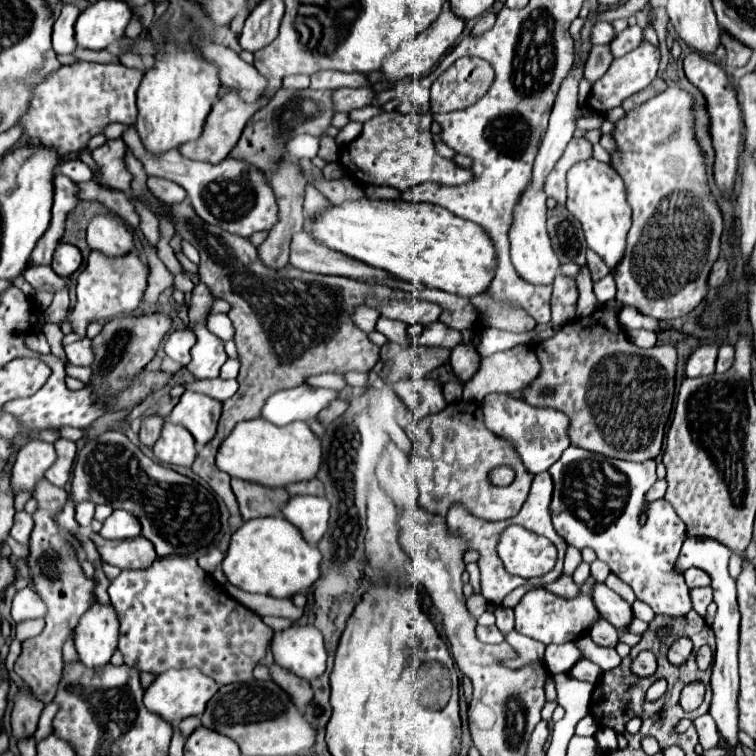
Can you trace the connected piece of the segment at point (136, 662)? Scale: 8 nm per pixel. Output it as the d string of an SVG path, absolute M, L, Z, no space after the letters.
M194 555L157 557L148 569L122 571L110 583L108 595L120 621L118 649L124 655L124 665L140 673L148 671L160 675L172 667L198 667L202 673L216 679L218 685L242 683L252 679L252 669L266 655L266 647L274 635L274 631L262 623L254 611L246 609L236 599L230 599L228 593L224 597L222 585L214 583L212 577L208 589L208 573L202 571Z

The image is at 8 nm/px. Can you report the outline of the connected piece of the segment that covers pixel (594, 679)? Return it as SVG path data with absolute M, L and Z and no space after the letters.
M580 659L572 669L570 669L570 675L578 681L588 681L588 683L598 683L602 671L600 667L596 667L596 663L588 661L588 659Z

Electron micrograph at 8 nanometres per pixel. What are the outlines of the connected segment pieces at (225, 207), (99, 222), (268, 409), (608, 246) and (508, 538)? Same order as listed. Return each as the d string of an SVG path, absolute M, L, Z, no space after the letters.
M128 127L124 131L122 139L134 151L134 155L144 163L144 169L148 175L172 179L178 185L182 185L188 193L188 199L190 199L194 211L206 223L212 223L228 233L250 237L256 231L270 229L278 221L278 207L276 207L272 187L270 187L266 175L260 173L256 167L250 167L248 163L240 163L230 157L226 157L224 163L210 165L210 163L186 159L178 151L168 151L164 155L148 155L144 151L134 127Z
M110 213L94 215L88 223L88 245L106 255L124 255L134 249L127 225Z
M300 385L294 389L284 389L268 397L262 407L262 417L274 425L288 425L294 421L308 421L316 417L332 399L338 397L338 391L332 389L312 389Z
M586 159L576 163L568 175L566 209L582 223L588 247L592 247L610 269L618 265L626 247L626 233L630 229L630 207L626 203L626 189L620 175L602 161Z
M511 525L502 533L498 555L508 573L528 579L552 571L556 563L556 547L546 537L519 525Z

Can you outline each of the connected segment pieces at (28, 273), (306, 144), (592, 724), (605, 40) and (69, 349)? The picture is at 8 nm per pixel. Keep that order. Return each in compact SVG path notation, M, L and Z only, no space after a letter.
M40 265L40 267L28 267L24 271L24 279L34 287L34 289L40 289L40 291L62 291L66 287L66 281L62 277L58 277L52 267L48 265Z
M298 135L294 137L292 141L288 141L288 153L294 155L296 159L312 159L316 157L318 153L318 137L312 137L312 135Z
M584 717L578 725L576 725L576 735L582 735L582 737L592 737L598 729L598 723L594 717Z
M596 23L596 27L592 27L592 45L608 45L610 39L614 37L614 29L610 23Z
M82 339L78 343L70 343L64 347L68 363L72 365L90 365L92 363L92 349L90 349L90 339Z

